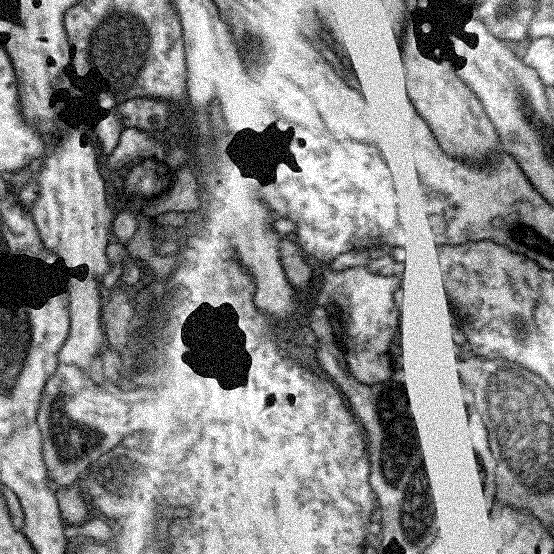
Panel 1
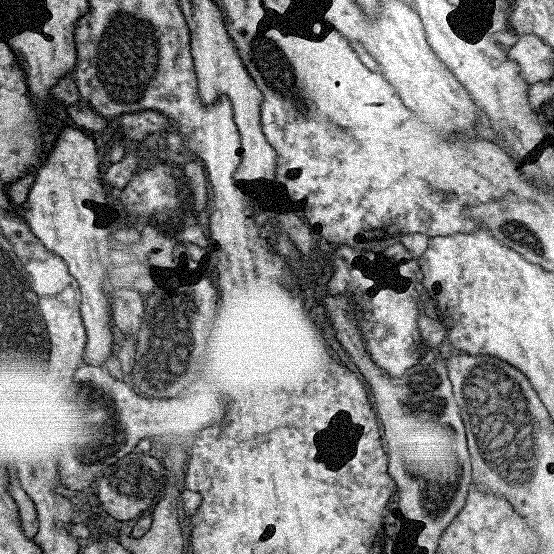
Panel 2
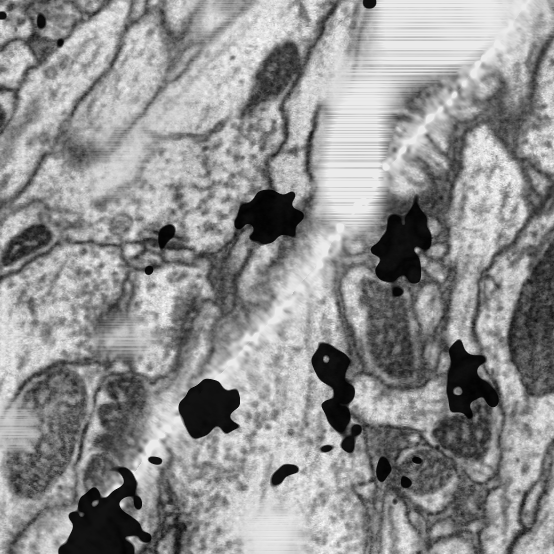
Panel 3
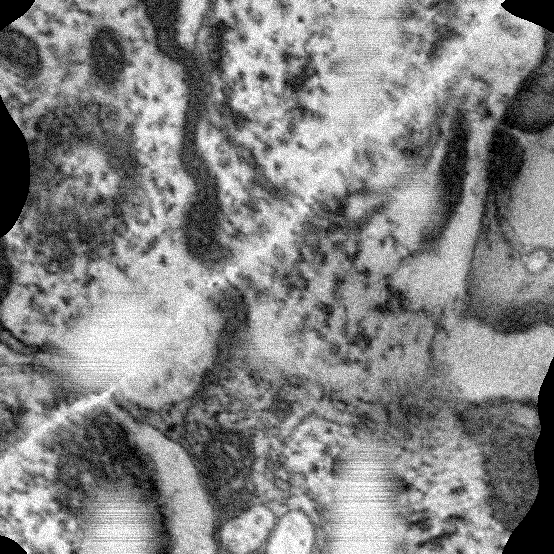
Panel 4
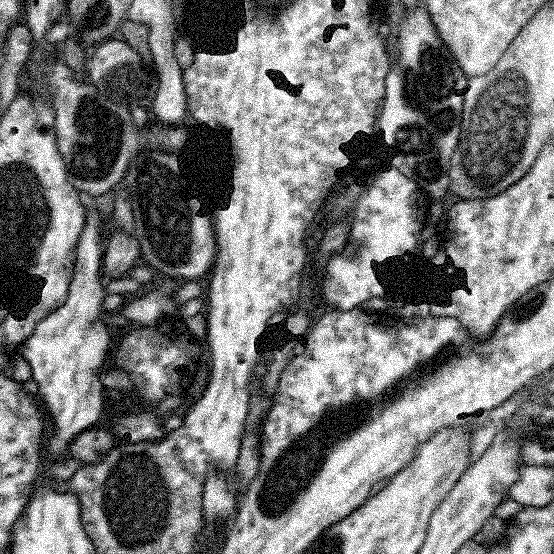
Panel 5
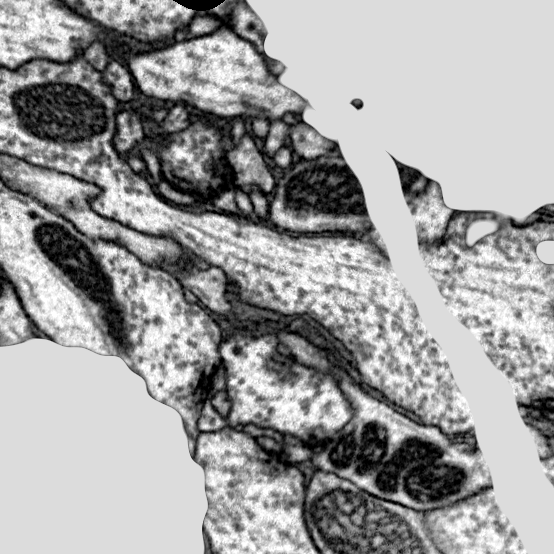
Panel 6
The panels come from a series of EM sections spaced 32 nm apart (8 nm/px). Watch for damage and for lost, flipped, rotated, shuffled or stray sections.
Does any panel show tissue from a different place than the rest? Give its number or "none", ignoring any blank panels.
4

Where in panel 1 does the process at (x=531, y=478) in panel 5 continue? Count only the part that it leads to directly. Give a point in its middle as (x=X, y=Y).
(x=543, y=54)

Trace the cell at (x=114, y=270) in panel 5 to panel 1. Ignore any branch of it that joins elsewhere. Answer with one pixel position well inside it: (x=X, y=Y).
(x=117, y=315)

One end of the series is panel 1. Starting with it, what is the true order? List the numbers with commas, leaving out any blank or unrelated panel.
1, 3, 2, 6, 5

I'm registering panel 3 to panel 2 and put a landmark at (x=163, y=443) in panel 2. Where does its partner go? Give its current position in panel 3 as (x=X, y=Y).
(x=396, y=435)

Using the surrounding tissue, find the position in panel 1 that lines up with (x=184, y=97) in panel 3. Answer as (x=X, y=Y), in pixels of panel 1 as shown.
(x=342, y=104)

